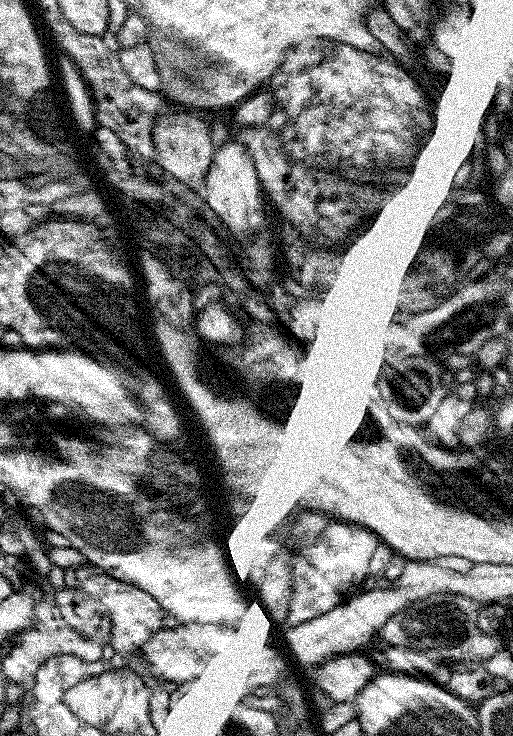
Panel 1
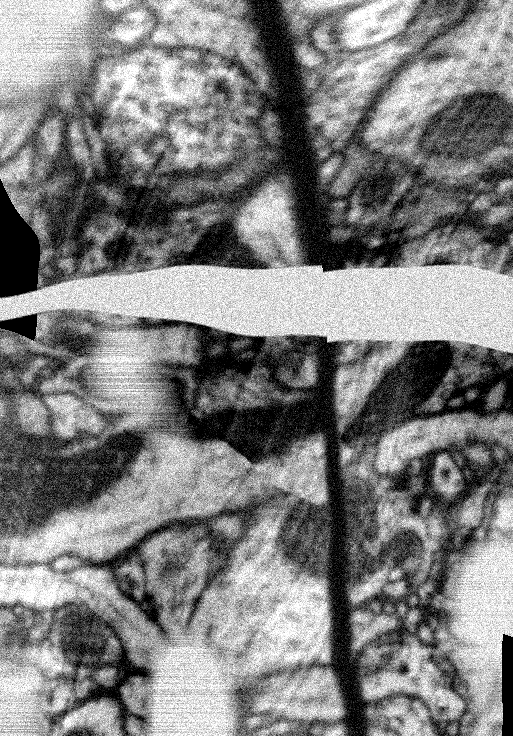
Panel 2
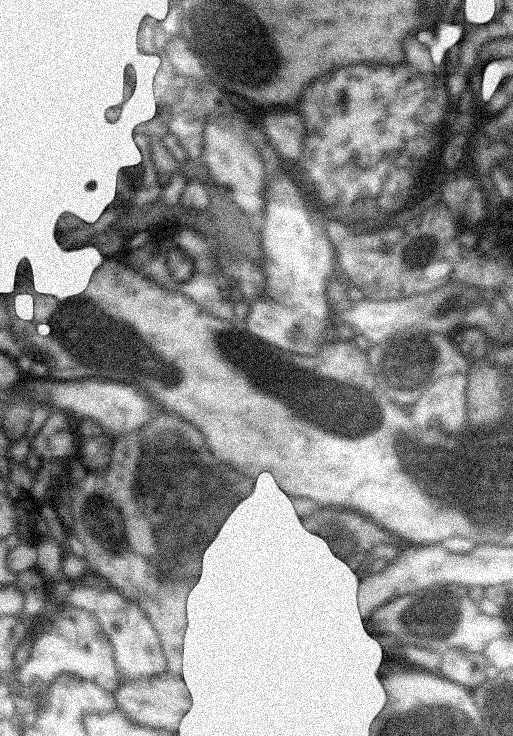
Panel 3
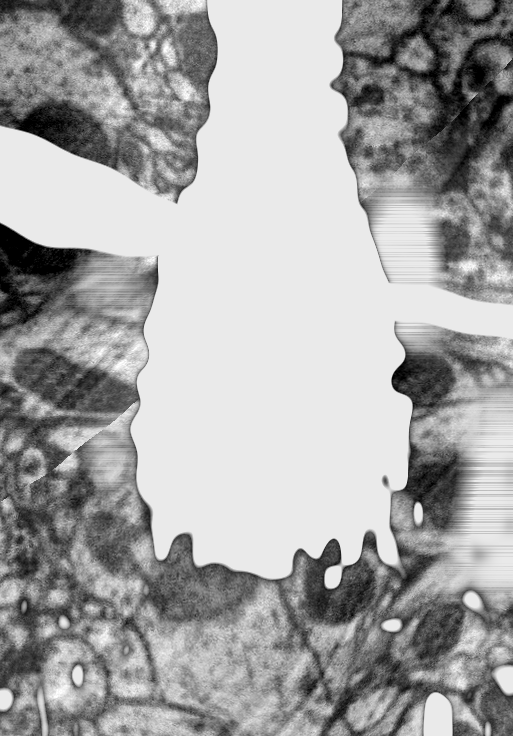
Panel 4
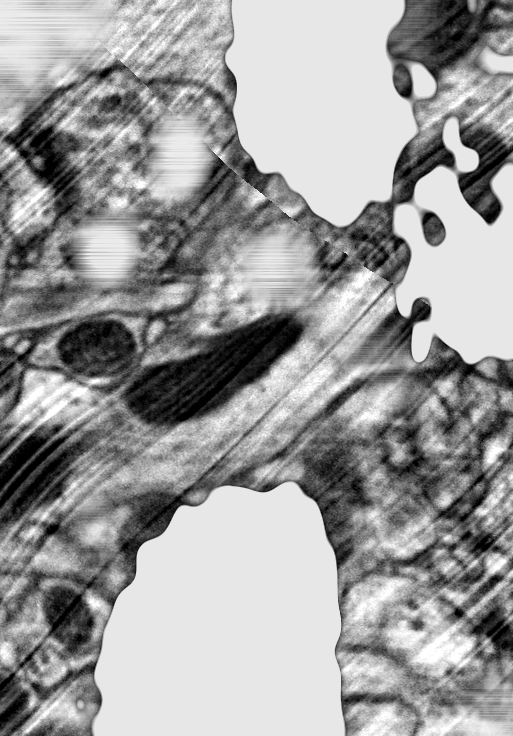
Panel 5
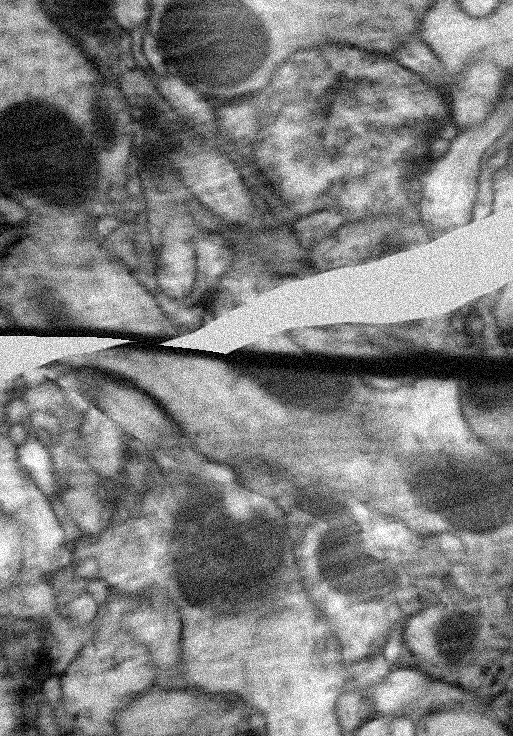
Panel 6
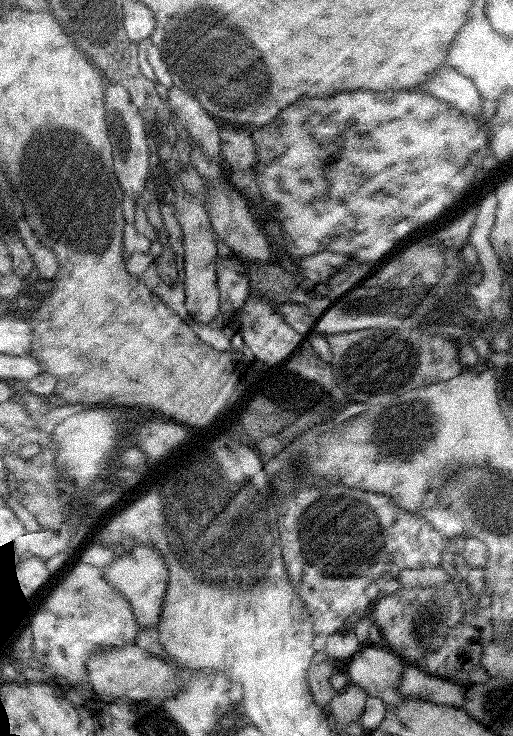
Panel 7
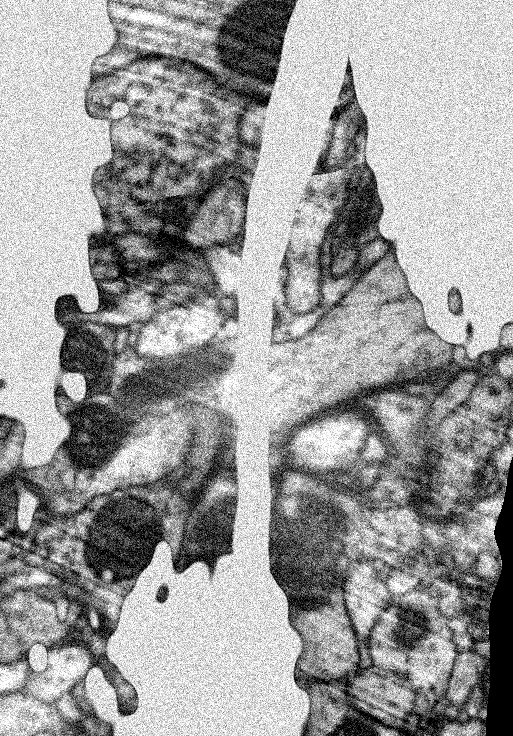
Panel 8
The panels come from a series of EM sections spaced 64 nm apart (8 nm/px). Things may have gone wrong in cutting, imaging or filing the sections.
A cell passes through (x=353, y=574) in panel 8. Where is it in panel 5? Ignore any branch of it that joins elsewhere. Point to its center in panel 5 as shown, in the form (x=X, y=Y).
(x=367, y=595)

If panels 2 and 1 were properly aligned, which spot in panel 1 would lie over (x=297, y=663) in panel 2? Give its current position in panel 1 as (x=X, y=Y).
(x=210, y=624)

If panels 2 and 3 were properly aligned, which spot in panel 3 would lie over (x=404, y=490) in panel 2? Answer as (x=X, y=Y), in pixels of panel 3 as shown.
(x=97, y=447)

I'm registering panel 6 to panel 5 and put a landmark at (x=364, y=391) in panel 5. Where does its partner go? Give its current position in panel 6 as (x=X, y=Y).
(x=127, y=390)

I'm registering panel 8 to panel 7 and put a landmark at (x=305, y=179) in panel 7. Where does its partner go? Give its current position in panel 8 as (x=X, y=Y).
(x=187, y=142)

